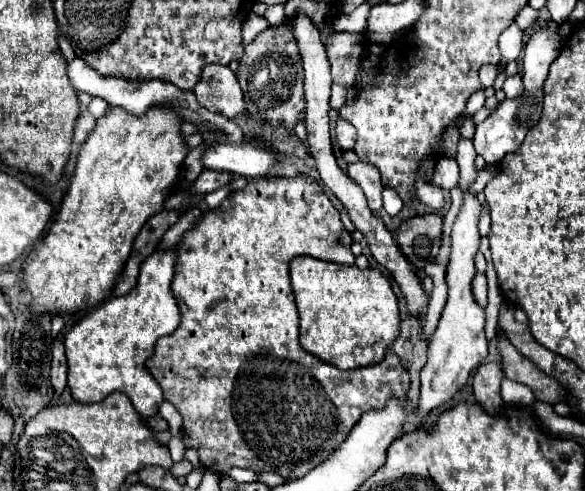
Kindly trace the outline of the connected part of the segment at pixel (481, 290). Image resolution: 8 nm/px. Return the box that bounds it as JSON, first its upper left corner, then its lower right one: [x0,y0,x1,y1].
[471,272,487,308]

